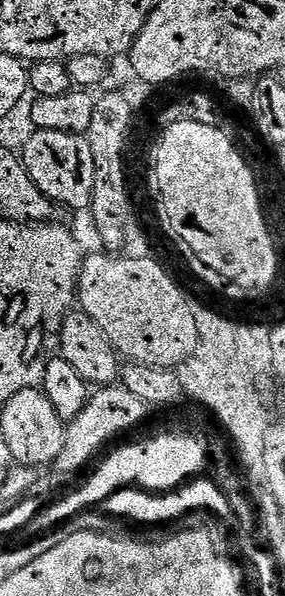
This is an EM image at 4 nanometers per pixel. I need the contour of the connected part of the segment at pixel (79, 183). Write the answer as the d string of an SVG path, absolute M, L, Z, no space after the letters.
M35 129L25 142L20 157L33 183L55 205L64 204L74 210L89 209L93 198L95 166L94 156L85 135Z

